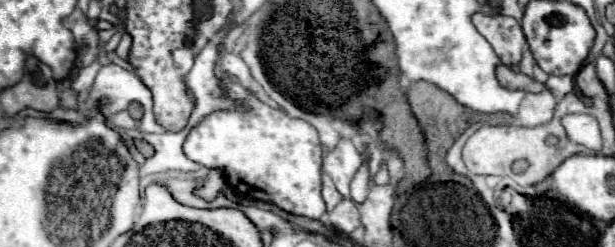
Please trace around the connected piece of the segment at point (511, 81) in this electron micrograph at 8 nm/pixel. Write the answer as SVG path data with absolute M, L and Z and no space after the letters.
M497 67L497 79L501 85L511 87L511 89L523 89L523 91L531 91L531 93L541 93L547 89L545 83L539 83L537 79L523 75L523 73L513 73L509 67Z

